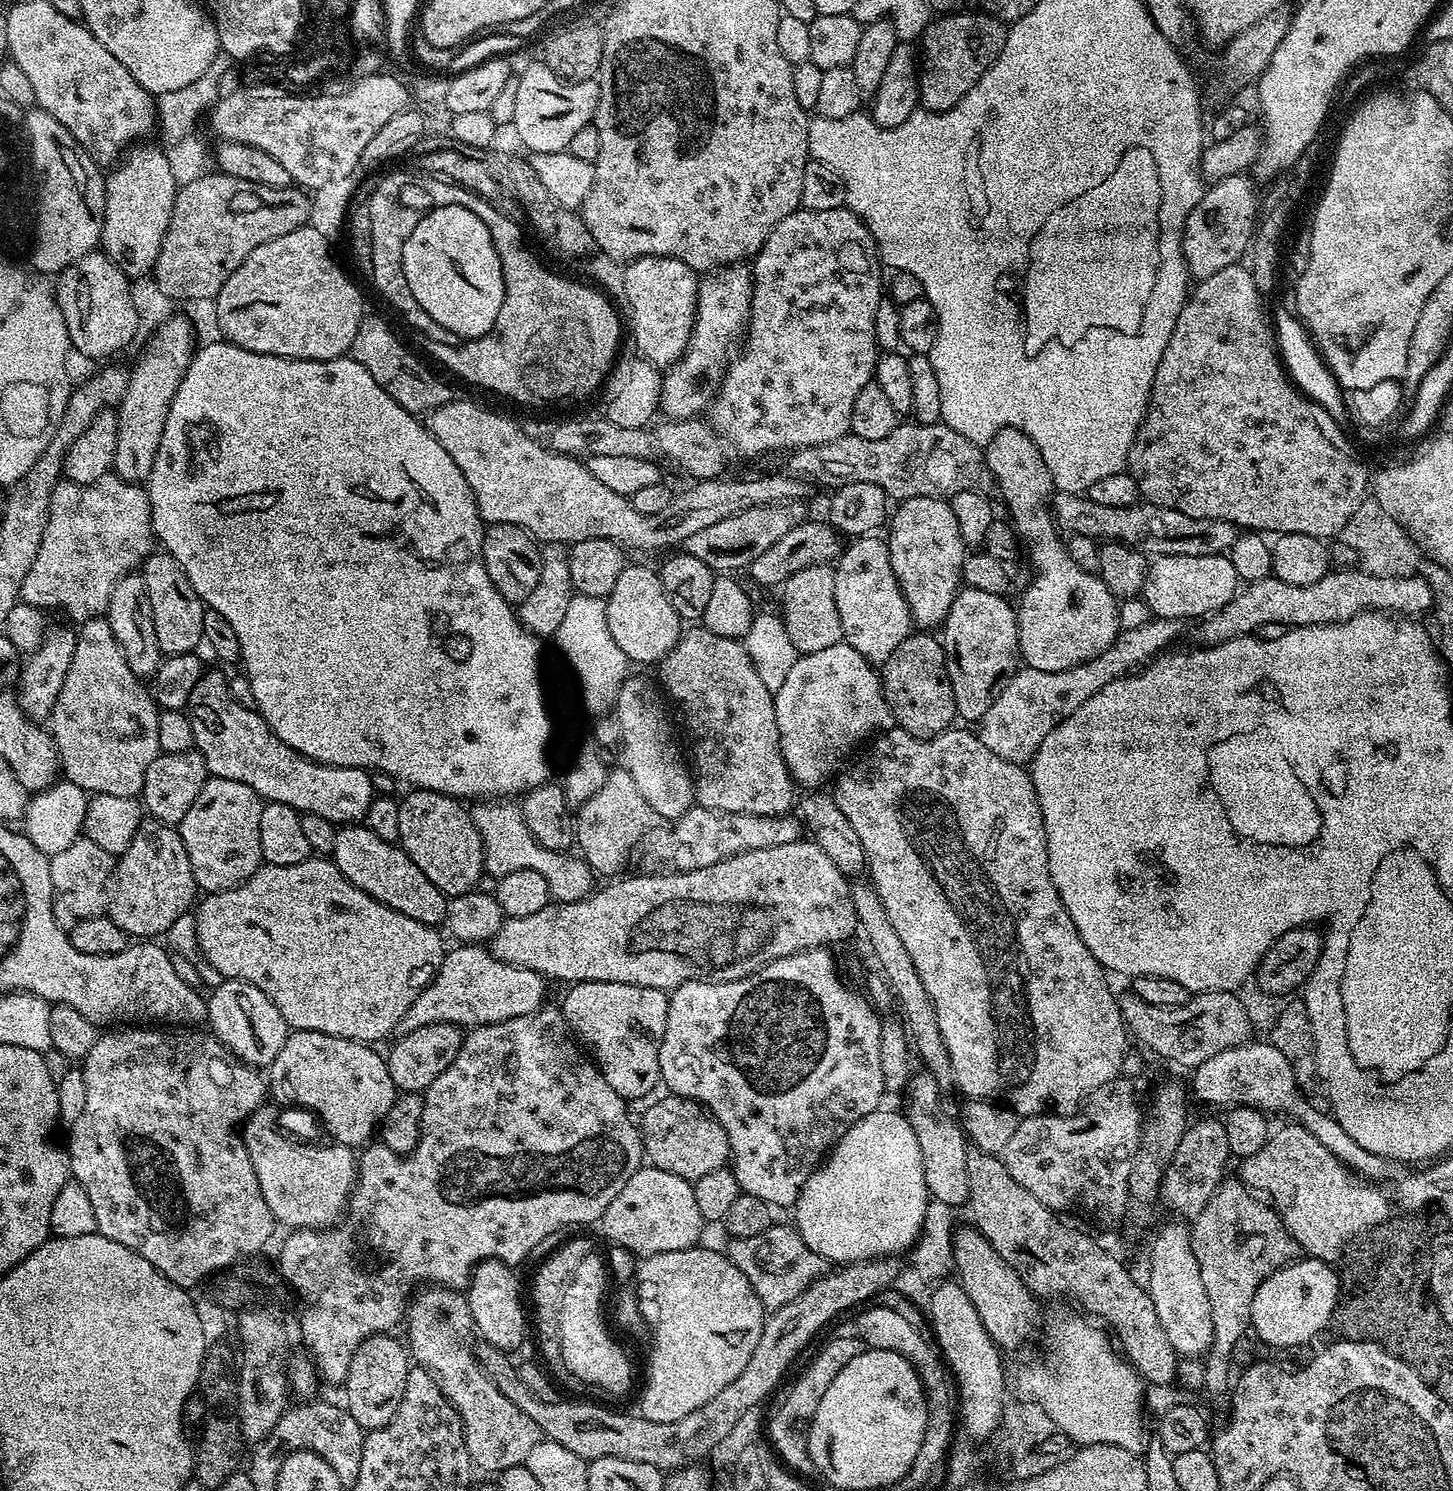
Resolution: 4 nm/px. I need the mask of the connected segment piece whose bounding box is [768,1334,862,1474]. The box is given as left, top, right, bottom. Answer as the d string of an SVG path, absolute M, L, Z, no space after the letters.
M855 1335L836 1336L816 1357L812 1365L797 1378L792 1384L792 1389L784 1396L784 1401L776 1408L776 1413L768 1420L768 1436L770 1448L773 1453L782 1461L785 1468L797 1474L810 1474L816 1472L814 1462L810 1458L808 1449L808 1427L812 1424L814 1414L818 1410L818 1402L822 1402L822 1394L830 1387L830 1382L838 1378L838 1370L850 1362L862 1351L862 1344Z

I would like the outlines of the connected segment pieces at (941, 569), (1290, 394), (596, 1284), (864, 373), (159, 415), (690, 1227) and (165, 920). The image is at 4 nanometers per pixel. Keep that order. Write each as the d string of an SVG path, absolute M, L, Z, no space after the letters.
M923 496L899 501L900 508L891 513L886 543L890 550L890 566L898 578L913 621L921 629L943 625L946 614L961 587L960 567L964 565L966 546L958 534L958 522L947 499Z
M1243 263L1231 264L1226 266L1226 270L1217 270L1216 273L1203 277L1197 284L1200 285L1191 289L1184 308L1178 314L1178 322L1174 322L1174 334L1170 334L1166 350L1162 350L1162 362L1158 362L1152 397L1148 400L1148 413L1140 423L1138 434L1130 446L1126 471L1134 478L1141 497L1147 503L1190 514L1190 518L1230 522L1237 529L1255 530L1261 534L1297 532L1321 538L1339 537L1346 522L1350 522L1360 503L1369 495L1370 472L1368 476L1359 455L1348 452L1348 445L1340 437L1341 425L1336 424L1334 418L1321 405L1309 400L1299 391L1285 371L1277 348L1274 324L1270 319L1270 312L1268 314L1264 309L1265 297L1258 290L1258 286L1254 286L1251 267Z
M599 1254L582 1258L566 1294L562 1297L560 1315L560 1345L562 1362L569 1377L584 1384L593 1384L612 1396L624 1396L632 1388L632 1360L624 1353L624 1348L608 1333L604 1321L604 1291L608 1288L608 1268Z
M846 206L834 210L810 210L801 207L794 214L782 218L782 222L778 222L778 226L770 230L770 238L766 238L762 250L751 261L750 271L752 273L752 313L748 319L742 347L739 349L740 356L738 352L731 357L728 370L724 374L724 381L721 382L720 390L710 405L712 427L729 445L736 444L737 450L744 456L760 456L763 452L786 451L787 453L797 448L834 442L834 438L849 435L850 410L854 410L854 398L858 398L858 390L862 390L862 386L873 383L878 355L874 338L874 314L882 299L882 293L880 293L882 265L870 230L865 226L864 221L859 220Z
M168 316L156 328L148 340L144 353L130 368L126 394L121 398L116 417L118 446L114 450L112 467L115 475L131 484L143 485L150 470L154 470L154 458L162 442L162 430L166 430L166 418L178 386L182 386L186 370L198 347L192 324L184 316Z
M642 1166L622 1186L614 1202L600 1215L598 1228L612 1244L633 1252L636 1258L666 1254L674 1250L695 1248L701 1243L700 1231L706 1228L702 1214L698 1214L698 1201L694 1198L693 1181L666 1174L651 1166Z
M141 820L134 834L134 842L126 846L116 861L114 887L112 899L108 901L107 915L118 926L122 926L129 937L156 938L159 932L160 935L167 933L179 916L193 907L197 896L190 858L186 858L186 846L182 846L179 831L171 824L163 824L161 820Z

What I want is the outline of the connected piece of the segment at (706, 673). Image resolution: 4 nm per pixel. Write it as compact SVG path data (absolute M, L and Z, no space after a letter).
M692 626L659 661L660 680L676 703L688 740L692 743L690 772L696 786L696 804L715 812L734 814L758 814L782 816L794 808L792 788L794 781L782 758L778 724L774 714L774 694L762 684L758 673L747 656L747 650L739 639L719 637L703 626Z

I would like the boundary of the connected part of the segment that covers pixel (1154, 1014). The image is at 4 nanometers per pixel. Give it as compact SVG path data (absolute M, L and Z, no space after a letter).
M1131 990L1119 997L1120 1013L1124 1027L1137 1045L1149 1048L1156 1056L1181 1064L1187 1070L1196 1069L1200 1063L1239 1044L1247 1044L1252 1035L1252 1016L1239 1000L1236 992L1198 992L1189 995L1182 1006L1150 1006L1142 1002Z

